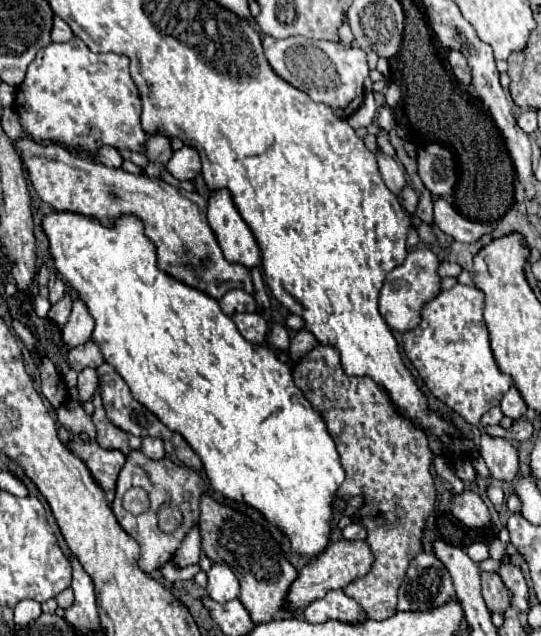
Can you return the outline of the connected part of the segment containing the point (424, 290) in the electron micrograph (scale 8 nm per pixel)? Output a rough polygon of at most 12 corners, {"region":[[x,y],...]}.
{"region":[[408,253],[386,275],[380,315],[394,331],[418,327],[440,293],[438,257]]}

